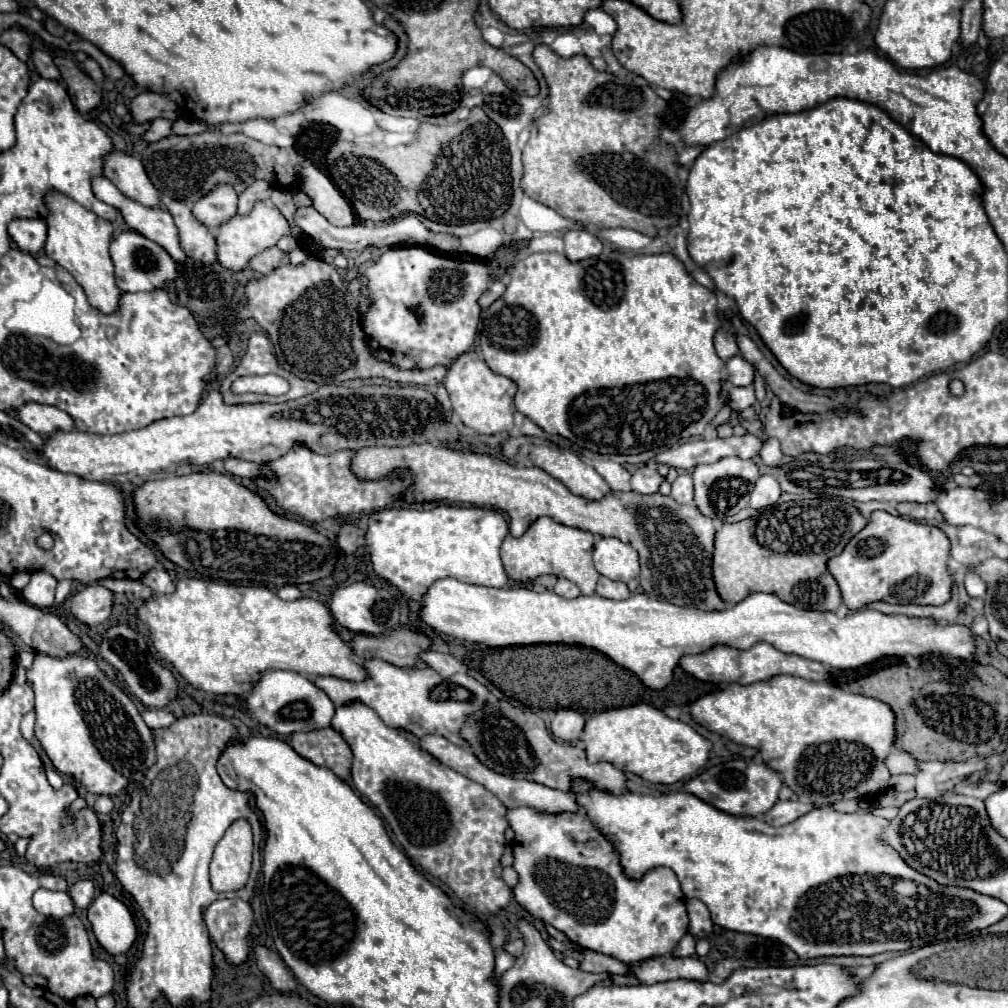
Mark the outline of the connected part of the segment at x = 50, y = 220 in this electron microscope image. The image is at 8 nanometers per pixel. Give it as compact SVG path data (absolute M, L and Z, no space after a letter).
M50 194L46 198L46 206L50 208L50 214L46 218L48 240L44 246L44 254L74 276L74 280L84 288L84 294L92 308L110 316L120 306L122 296L120 288L116 288L112 258L108 254L112 224L62 194Z

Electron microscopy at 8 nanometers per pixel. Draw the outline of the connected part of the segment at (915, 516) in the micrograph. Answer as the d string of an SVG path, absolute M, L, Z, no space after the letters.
M902 502L896 506L900 516L904 518L912 518L912 520L922 520L926 516L926 506L924 504L908 504L908 502Z

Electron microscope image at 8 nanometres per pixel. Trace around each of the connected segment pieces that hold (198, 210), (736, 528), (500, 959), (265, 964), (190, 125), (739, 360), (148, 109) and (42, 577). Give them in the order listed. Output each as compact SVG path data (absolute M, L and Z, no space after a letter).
M220 184L192 206L192 214L204 226L216 230L220 224L226 224L236 214L236 200L238 196L234 188L228 184Z
M840 498L784 502L762 510L754 518L724 524L714 540L712 572L716 590L728 604L738 604L754 592L772 592L796 608L836 612L842 594L826 564L866 524L868 520L860 510Z
M500 950L496 956L496 976L502 976L514 962L516 962L516 956L508 956L506 950Z
M256 946L256 948L254 948L254 958L256 958L258 968L270 978L272 986L274 986L278 992L292 992L292 990L296 988L294 978L290 976L288 968L282 964L282 960L280 960L278 954L270 952L268 948Z
M178 118L176 124L172 124L172 134L176 136L190 136L190 134L200 134L204 132L206 126L198 120L184 120L184 118Z
M740 354L732 356L726 362L726 372L728 372L728 382L732 386L752 386L754 382L754 366Z
M142 92L130 102L130 114L136 122L152 122L156 118L176 120L178 108L170 98L166 98L162 94Z
M34 572L30 576L30 582L26 588L20 590L22 598L38 608L50 608L54 604L54 590L56 590L56 578L46 572Z

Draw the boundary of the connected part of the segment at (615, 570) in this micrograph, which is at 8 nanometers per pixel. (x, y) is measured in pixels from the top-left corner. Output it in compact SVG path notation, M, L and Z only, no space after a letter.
M598 538L594 546L596 570L616 582L630 582L640 576L638 552L618 538Z

